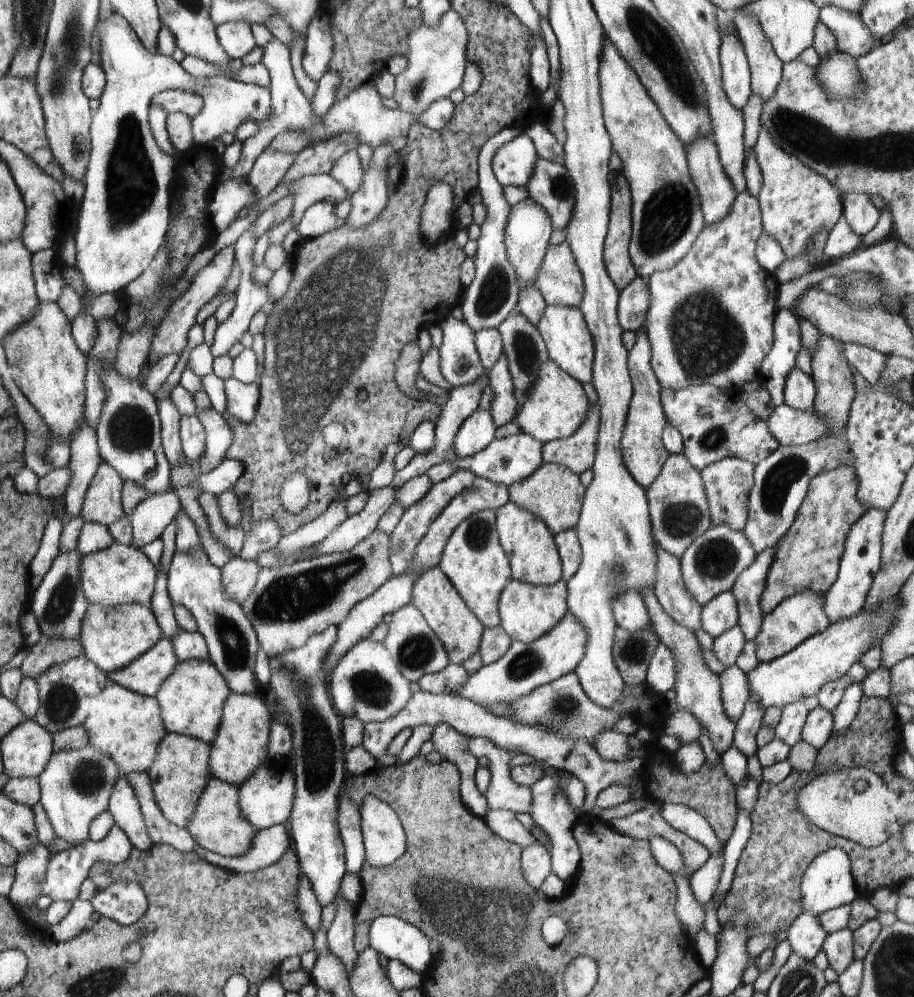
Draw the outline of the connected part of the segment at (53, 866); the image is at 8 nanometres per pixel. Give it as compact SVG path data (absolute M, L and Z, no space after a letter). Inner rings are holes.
M114 825L108 834L99 841L88 839L83 845L70 847L66 850L51 852L48 859L47 869L44 873L44 880L40 887L42 896L47 896L53 901L64 901L73 903L78 899L78 890L84 879L89 876L89 870L96 861L104 861L112 864L120 864L128 858L133 849L126 833L118 826Z

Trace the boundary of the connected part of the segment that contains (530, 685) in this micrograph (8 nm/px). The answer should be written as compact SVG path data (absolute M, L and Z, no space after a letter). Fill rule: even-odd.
M568 612L546 634L534 642L511 641L508 652L500 660L482 665L478 672L469 675L467 683L454 695L460 695L482 706L494 706L500 702L510 704L513 700L526 696L536 687L548 685L552 681L575 670L587 651L588 635L584 625Z

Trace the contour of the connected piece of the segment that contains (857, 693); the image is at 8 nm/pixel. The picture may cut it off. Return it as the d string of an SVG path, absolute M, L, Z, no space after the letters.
M850 683L843 692L841 701L830 712L833 718L831 736L844 734L852 724L859 709L863 692L861 683Z

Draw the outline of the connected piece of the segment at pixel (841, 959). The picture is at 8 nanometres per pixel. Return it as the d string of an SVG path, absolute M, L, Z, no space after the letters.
M846 928L830 933L824 941L822 950L826 953L829 967L841 975L855 961L853 953L853 932Z

